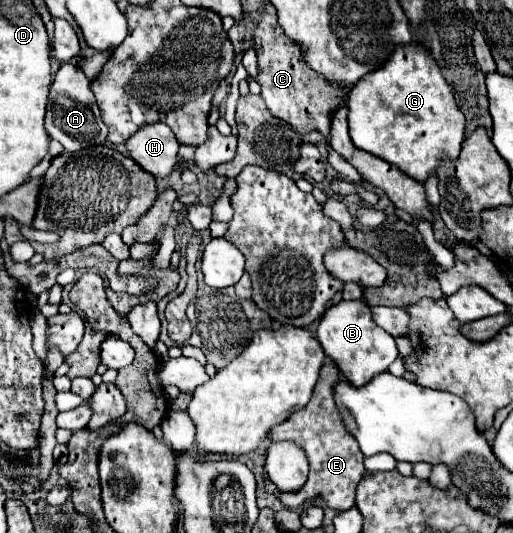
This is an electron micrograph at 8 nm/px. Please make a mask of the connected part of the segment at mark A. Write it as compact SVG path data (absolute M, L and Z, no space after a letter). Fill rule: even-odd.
M64 63L52 83L50 89L50 103L48 103L48 113L46 113L46 131L52 139L62 143L62 147L68 153L86 149L90 145L102 145L106 141L106 125L100 119L100 111L96 105L96 99L90 91L90 81L86 75L70 63Z

